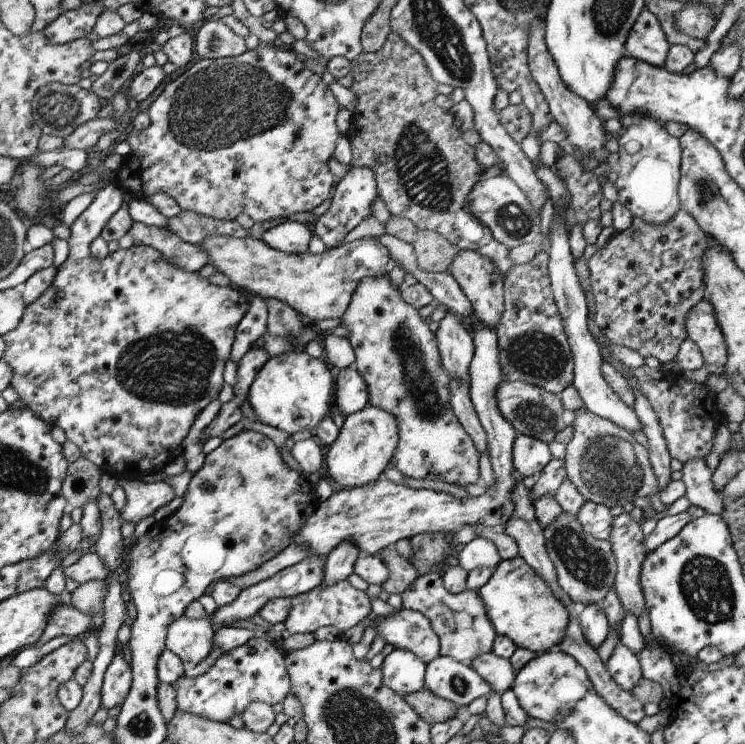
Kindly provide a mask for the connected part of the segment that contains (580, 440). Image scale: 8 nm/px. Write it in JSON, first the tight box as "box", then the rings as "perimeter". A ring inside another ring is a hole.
{"box":[566,406,660,512],"perimeter":[[[584,406],[576,410],[571,425],[574,435],[566,444],[566,477],[586,501],[603,504],[616,512],[624,504],[632,504],[636,498],[650,497],[660,491],[658,479],[652,474],[649,451],[632,440],[630,431],[588,411]]]}

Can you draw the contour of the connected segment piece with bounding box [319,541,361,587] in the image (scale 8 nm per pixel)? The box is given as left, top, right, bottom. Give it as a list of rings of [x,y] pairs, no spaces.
[[[351,542],[340,543],[328,556],[324,565],[323,579],[319,586],[329,587],[344,581],[354,573],[356,559],[361,554]]]

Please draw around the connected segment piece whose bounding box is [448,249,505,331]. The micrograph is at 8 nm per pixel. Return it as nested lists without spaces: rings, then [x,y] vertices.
[[[458,250],[457,255],[450,263],[448,272],[456,279],[462,292],[470,301],[473,308],[472,313],[478,322],[482,321],[487,327],[496,331],[496,326],[500,322],[500,317],[505,309],[503,275],[497,269],[496,263],[487,256],[475,250]]]

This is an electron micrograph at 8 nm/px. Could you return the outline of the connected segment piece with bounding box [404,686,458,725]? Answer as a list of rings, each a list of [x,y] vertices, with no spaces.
[[[425,686],[418,692],[407,694],[404,700],[422,717],[429,725],[451,719],[458,707],[449,700],[444,700],[430,692]]]

